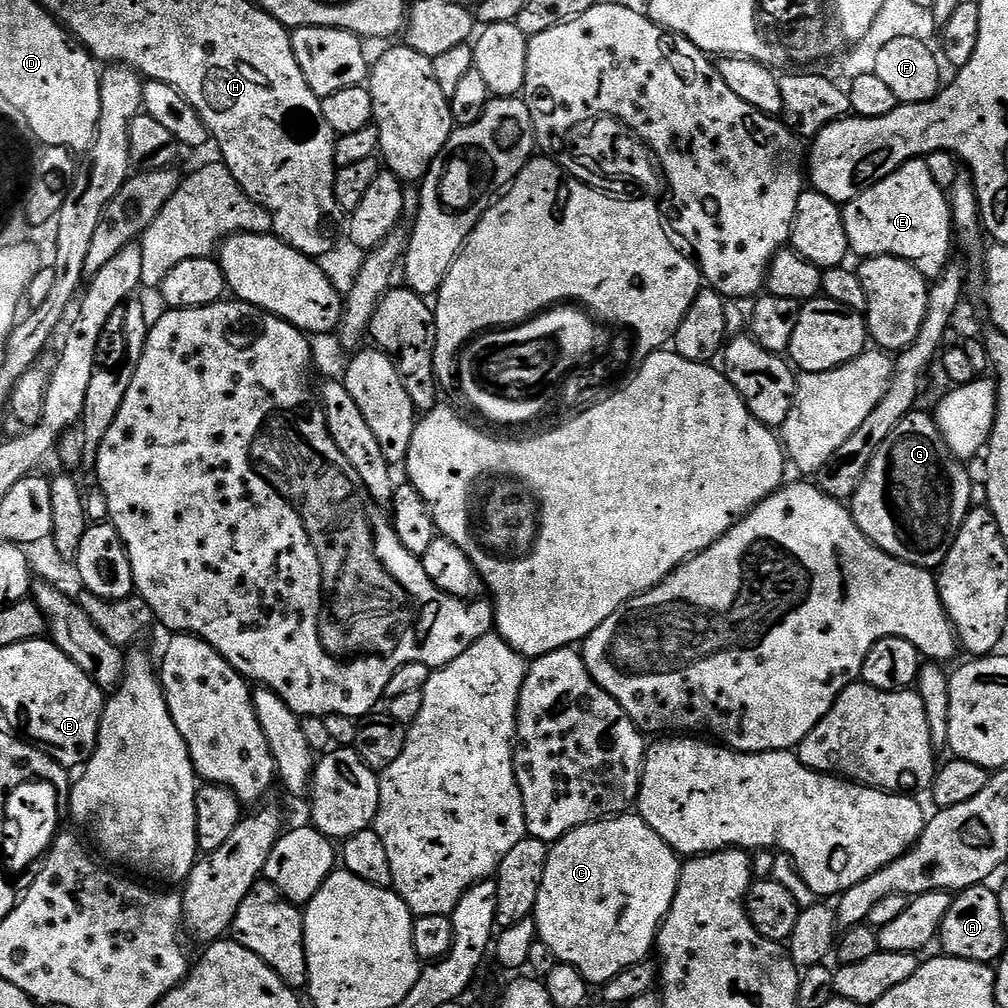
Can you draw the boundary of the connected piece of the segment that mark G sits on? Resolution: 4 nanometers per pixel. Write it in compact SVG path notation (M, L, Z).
M913 410L878 446L858 490L850 501L850 511L858 530L886 554L907 564L929 570L939 569L946 554L973 507L972 476L965 465L946 446L935 419L921 410Z

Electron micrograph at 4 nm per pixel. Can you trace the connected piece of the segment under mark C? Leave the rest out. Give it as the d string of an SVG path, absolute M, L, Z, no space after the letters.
M639 814L630 815L614 815L611 818L597 820L595 824L578 826L574 830L567 832L561 840L555 841L549 847L546 870L542 874L542 886L538 890L538 902L536 903L534 919L539 943L550 946L550 950L556 955L559 963L569 964L577 968L584 976L584 979L592 986L596 986L596 984L597 986L603 986L608 981L613 980L619 972L626 970L626 966L649 959L650 954L648 954L648 951L650 953L653 951L656 935L660 933L660 925L668 917L668 911L674 902L674 894L678 890L680 869L682 867L681 857Z

